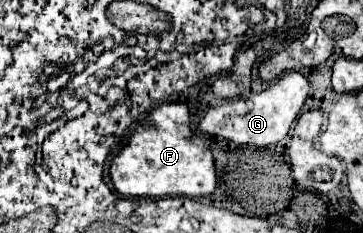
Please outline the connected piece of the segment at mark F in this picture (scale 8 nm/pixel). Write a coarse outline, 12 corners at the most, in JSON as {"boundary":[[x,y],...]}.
{"boundary":[[183,103],[153,109],[113,159],[123,197],[205,197],[213,155]]}

